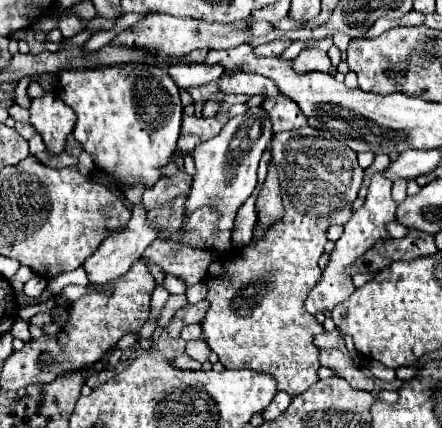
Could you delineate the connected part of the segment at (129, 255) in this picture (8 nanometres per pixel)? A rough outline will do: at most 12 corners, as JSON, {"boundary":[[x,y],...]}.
{"boundary":[[143,205],[83,263],[89,283],[125,275],[159,233]]}

